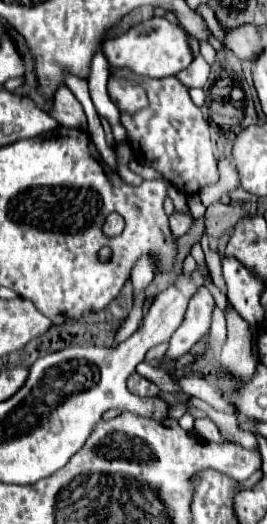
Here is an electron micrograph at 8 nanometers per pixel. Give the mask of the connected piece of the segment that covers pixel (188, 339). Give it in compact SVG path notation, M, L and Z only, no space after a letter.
M200 287L200 291L190 299L184 321L174 331L174 335L170 339L170 347L168 347L166 355L160 359L160 363L170 361L170 359L178 359L210 331L212 309L214 309L212 293L206 287Z

